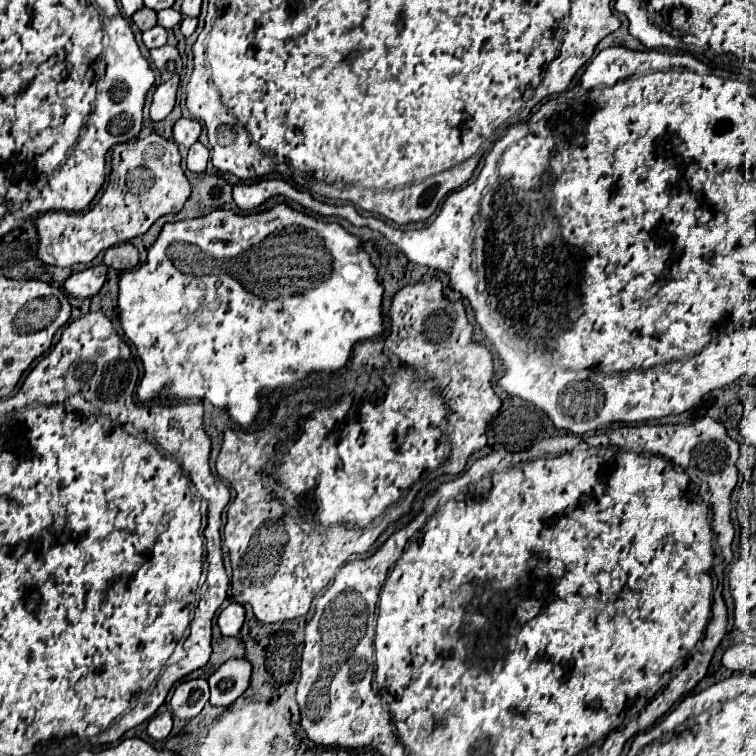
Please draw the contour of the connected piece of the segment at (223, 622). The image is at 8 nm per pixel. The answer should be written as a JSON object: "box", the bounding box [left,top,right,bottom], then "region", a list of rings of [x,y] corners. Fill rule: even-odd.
{"box":[218,603,244,635],"region":[[[230,603],[220,615],[218,615],[218,627],[222,635],[238,635],[244,623],[244,607],[238,603]]]}

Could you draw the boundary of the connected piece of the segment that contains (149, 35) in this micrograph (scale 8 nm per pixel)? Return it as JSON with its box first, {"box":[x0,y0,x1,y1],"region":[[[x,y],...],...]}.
{"box":[142,25,168,49],"region":[[[156,25],[156,27],[142,33],[142,41],[148,49],[154,49],[154,47],[162,47],[166,43],[166,35],[168,33],[160,25]]]}

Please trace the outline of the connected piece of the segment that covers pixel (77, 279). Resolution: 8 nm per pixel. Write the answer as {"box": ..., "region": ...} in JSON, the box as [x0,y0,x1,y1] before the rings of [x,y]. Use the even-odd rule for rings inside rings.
{"box":[64,263,108,299],"region":[[[104,263],[78,271],[64,281],[64,291],[66,295],[76,299],[90,299],[102,289],[106,281],[106,273],[108,273],[108,267]]]}

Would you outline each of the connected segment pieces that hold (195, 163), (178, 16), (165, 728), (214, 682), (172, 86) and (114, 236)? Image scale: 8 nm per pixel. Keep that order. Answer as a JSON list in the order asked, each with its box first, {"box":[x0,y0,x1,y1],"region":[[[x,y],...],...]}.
[{"box":[188,141,208,173],"region":[[[196,141],[190,149],[188,149],[188,169],[194,171],[194,173],[202,173],[206,169],[206,163],[208,163],[208,149]]]},{"box":[158,9,182,29],"region":[[[162,9],[162,11],[158,11],[158,23],[160,23],[164,29],[172,29],[172,27],[176,27],[180,21],[182,21],[182,13],[178,13],[178,11],[174,11],[174,9]]]},{"box":[148,711,172,741],"region":[[[168,711],[154,715],[148,723],[148,735],[156,741],[166,739],[170,735],[170,731],[172,731],[172,713],[168,713]]]},{"box":[210,659,252,707],"region":[[[228,659],[210,675],[210,703],[216,707],[232,705],[250,685],[252,665],[246,659]]]},{"box":[150,77,180,121],"region":[[[172,77],[166,83],[160,83],[152,95],[152,105],[150,105],[150,119],[152,121],[162,121],[174,107],[176,103],[176,89],[178,89],[180,77]]]},{"box":[34,133,190,265],"region":[[[152,133],[144,139],[116,145],[106,189],[94,207],[82,213],[44,213],[34,219],[38,233],[36,255],[44,265],[88,265],[100,251],[144,235],[162,215],[178,213],[188,197],[190,183],[180,167],[180,153],[174,141]]]}]

